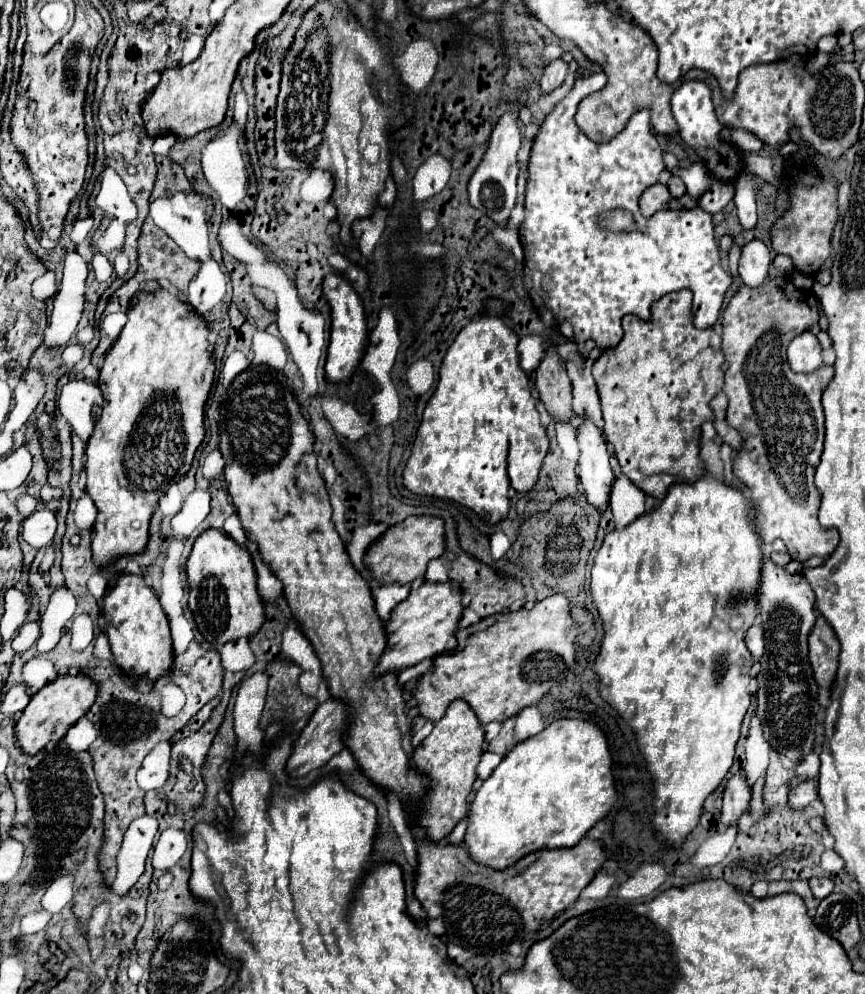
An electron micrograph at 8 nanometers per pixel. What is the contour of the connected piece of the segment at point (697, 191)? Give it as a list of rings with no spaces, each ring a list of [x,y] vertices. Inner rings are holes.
[[[695,163],[691,167],[675,167],[671,173],[683,179],[683,183],[687,185],[687,193],[695,199],[699,199],[711,185],[711,177],[703,163]]]

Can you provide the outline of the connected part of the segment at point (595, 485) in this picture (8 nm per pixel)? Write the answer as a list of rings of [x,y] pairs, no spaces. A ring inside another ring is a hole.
[[[589,419],[581,421],[577,439],[581,447],[579,469],[581,469],[581,483],[585,489],[585,497],[595,509],[603,513],[609,507],[611,483],[615,483],[615,475],[609,465],[607,443]]]

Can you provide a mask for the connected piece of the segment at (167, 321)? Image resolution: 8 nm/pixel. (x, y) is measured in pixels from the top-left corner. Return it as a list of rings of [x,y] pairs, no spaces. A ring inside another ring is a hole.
[[[161,289],[155,295],[141,293],[137,303],[127,311],[127,317],[127,325],[101,367],[99,387],[105,401],[85,451],[87,493],[97,507],[97,521],[91,541],[93,561],[97,567],[107,567],[121,557],[137,555],[147,549],[149,521],[159,499],[189,471],[195,451],[205,439],[205,403],[209,399],[215,375],[213,357],[207,353],[207,333],[211,329],[189,303],[179,301],[167,289]],[[147,437],[153,439],[153,447],[149,451],[145,447]]]

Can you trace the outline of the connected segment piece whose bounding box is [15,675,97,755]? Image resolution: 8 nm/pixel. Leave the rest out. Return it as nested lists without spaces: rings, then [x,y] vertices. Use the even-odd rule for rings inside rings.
[[[59,675],[55,681],[47,683],[35,697],[31,697],[29,705],[21,713],[21,717],[15,723],[15,733],[17,733],[17,745],[27,753],[27,755],[37,755],[43,747],[49,743],[57,743],[59,739],[65,737],[67,729],[77,723],[95,703],[97,687],[87,675]]]

